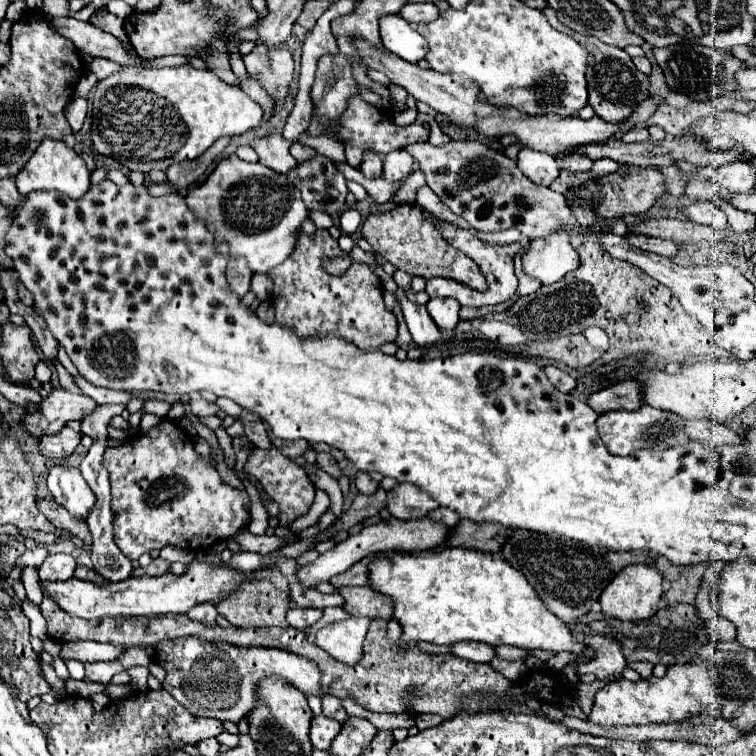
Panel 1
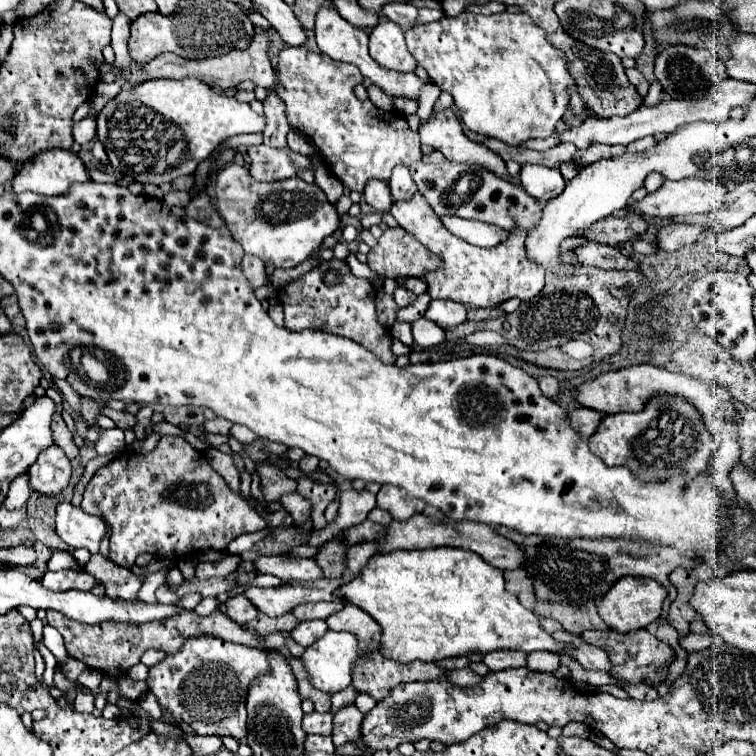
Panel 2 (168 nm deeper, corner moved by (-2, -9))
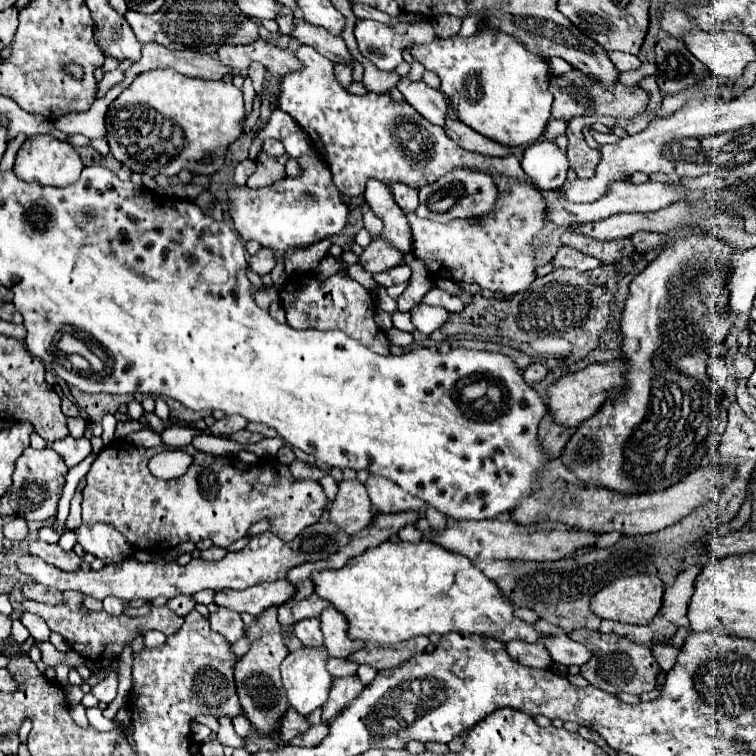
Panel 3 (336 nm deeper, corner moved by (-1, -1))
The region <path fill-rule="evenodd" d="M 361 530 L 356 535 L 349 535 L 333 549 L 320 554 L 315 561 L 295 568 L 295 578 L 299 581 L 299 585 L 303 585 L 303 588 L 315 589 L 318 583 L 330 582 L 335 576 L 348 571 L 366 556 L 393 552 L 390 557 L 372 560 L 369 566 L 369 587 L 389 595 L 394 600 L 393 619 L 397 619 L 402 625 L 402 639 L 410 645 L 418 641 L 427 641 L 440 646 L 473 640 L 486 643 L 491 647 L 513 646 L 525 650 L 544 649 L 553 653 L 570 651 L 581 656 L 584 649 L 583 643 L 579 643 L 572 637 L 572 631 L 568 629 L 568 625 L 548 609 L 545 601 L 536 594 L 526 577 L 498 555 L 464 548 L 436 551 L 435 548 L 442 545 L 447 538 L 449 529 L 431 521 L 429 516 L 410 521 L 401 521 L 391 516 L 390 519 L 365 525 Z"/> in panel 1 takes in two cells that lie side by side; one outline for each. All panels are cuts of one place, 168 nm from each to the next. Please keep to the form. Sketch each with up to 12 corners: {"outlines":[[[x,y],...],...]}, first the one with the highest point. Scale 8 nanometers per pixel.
{"outlines":[[[390,519],[365,525],[315,561],[295,568],[303,588],[366,556],[435,550],[449,529]],[[395,552],[369,587],[410,645],[583,643],[492,552]]]}

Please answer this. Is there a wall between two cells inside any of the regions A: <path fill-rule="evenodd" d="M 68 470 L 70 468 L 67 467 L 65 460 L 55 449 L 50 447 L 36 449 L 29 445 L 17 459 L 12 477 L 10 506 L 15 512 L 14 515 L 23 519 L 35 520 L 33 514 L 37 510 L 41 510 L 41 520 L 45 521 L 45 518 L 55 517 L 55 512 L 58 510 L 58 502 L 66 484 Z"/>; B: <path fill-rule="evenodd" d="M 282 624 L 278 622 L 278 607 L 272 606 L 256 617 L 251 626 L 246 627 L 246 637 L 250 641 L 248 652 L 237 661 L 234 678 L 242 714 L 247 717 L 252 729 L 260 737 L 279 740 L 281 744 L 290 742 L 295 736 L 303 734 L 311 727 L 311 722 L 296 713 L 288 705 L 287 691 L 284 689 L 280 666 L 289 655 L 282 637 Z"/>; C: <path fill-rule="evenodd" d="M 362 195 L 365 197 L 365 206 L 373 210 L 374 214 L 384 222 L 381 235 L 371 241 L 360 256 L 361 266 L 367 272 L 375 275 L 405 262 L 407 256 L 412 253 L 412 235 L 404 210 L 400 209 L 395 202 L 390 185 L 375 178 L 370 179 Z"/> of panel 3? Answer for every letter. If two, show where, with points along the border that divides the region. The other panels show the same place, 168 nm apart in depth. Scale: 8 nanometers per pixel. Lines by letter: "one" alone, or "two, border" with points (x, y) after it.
A: one
B: two, border (290, 707), (282, 717), (278, 730), (278, 739)
C: two, border (382, 233), (387, 241), (406, 256)

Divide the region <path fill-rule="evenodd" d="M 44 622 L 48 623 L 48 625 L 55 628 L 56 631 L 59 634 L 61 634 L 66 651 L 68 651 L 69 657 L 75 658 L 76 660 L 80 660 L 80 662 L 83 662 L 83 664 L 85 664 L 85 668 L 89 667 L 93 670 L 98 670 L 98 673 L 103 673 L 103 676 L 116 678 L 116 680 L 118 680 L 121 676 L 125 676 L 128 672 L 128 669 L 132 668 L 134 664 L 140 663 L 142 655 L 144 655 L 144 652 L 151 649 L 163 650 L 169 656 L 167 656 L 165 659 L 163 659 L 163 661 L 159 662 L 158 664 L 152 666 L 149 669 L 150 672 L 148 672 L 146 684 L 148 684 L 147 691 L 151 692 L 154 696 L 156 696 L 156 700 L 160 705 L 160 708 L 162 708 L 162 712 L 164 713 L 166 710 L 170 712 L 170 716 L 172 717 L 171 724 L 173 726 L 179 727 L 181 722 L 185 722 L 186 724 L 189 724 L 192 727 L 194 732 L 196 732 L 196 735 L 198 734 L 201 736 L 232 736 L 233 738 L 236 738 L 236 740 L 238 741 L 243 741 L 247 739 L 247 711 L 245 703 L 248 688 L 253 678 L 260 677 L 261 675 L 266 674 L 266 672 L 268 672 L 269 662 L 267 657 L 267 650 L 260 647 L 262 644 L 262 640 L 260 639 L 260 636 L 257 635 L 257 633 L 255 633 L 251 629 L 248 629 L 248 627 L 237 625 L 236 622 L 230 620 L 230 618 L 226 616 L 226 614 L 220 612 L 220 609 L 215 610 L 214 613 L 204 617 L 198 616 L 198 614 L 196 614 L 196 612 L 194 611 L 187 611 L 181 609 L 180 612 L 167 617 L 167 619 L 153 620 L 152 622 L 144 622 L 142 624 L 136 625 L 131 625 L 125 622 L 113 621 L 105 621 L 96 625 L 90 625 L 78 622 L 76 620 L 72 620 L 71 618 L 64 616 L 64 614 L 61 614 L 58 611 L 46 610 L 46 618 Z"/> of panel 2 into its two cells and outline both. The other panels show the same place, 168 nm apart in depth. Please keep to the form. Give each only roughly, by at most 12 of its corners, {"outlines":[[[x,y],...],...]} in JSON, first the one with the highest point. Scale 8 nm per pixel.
{"outlines":[[[181,609],[163,620],[96,625],[46,610],[69,657],[116,678],[144,652],[180,651],[211,634],[260,647],[253,630],[220,609]],[[211,634],[152,666],[171,724],[247,739],[267,650]]]}

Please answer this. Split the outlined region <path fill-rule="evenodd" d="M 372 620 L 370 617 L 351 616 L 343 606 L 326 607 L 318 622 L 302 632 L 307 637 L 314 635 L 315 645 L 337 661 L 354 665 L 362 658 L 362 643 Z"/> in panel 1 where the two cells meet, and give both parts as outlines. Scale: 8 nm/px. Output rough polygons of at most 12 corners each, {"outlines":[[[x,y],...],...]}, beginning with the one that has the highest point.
{"outlines":[[[343,606],[326,607],[313,626],[302,630],[307,637],[327,624],[350,617]],[[350,616],[327,624],[315,645],[354,665],[372,620]]]}

